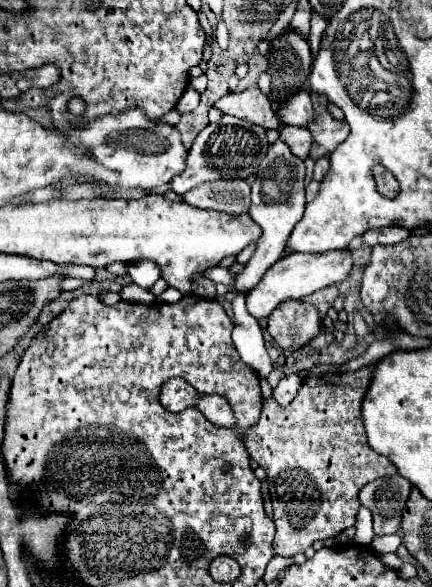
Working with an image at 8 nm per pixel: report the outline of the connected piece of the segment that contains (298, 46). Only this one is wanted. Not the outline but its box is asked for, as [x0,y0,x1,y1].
[268,28,312,104]

